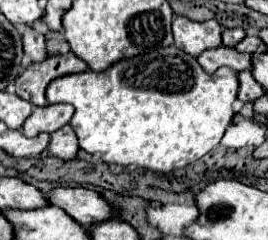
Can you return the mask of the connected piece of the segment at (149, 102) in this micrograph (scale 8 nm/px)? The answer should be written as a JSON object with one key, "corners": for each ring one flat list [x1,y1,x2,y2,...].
{"corners":[[175,46,159,48,135,58,121,60,105,72,87,70,83,74,61,76,47,88,47,100,67,102,75,106,71,126,79,138,79,146,87,154,97,154,101,162,139,166,151,172,171,172,185,168,195,160,211,152,223,138,227,126,233,120,233,102,237,100,239,80,231,68,219,68,213,74,203,72,199,62]]}

